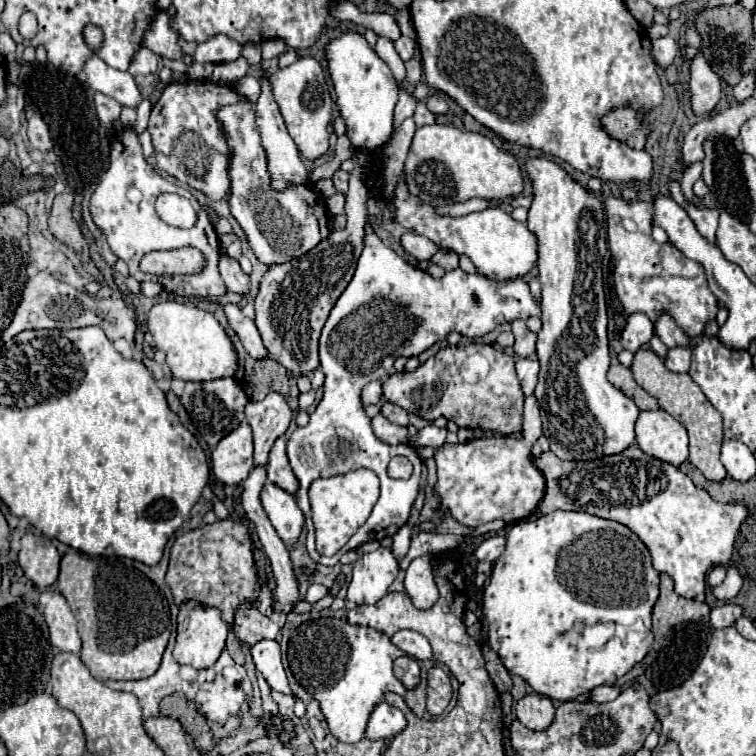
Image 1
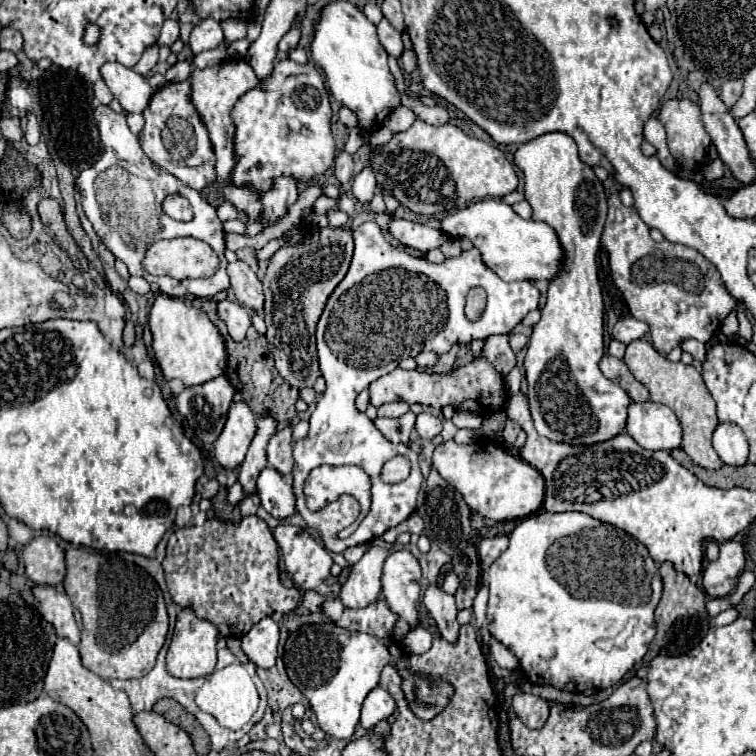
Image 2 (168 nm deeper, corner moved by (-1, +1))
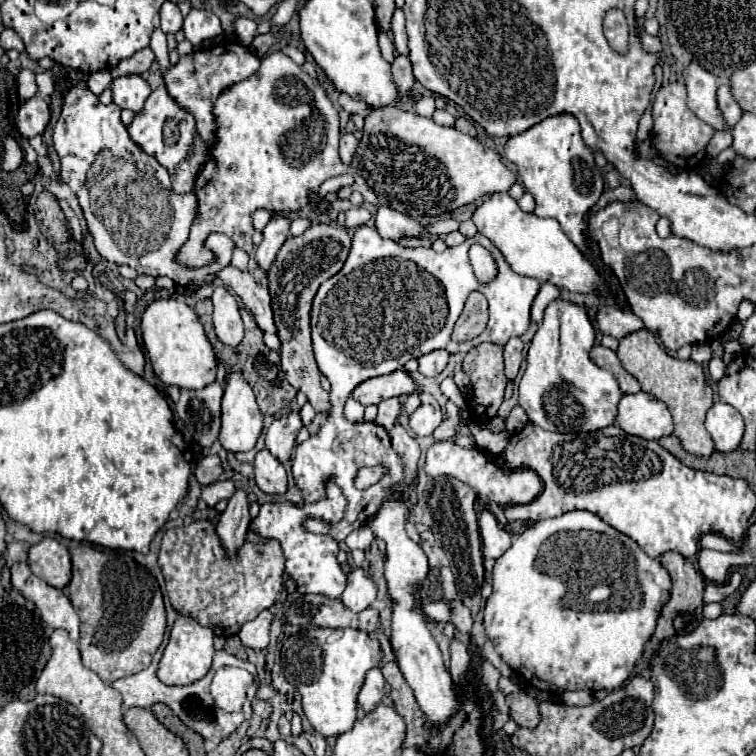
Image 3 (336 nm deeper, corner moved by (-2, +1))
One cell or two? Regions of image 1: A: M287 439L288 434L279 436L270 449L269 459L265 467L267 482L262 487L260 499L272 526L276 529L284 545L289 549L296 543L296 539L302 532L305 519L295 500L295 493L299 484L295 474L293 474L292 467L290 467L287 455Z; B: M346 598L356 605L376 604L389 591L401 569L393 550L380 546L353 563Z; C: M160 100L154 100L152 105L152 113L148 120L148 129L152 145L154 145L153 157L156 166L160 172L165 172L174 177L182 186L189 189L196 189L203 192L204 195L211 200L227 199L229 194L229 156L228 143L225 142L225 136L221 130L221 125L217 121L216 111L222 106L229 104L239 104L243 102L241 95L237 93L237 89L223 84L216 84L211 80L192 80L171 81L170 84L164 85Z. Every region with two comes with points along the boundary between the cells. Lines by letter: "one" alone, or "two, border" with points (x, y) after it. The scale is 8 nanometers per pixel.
A: two, border (267, 481), (274, 482), (294, 495)
B: one
C: one

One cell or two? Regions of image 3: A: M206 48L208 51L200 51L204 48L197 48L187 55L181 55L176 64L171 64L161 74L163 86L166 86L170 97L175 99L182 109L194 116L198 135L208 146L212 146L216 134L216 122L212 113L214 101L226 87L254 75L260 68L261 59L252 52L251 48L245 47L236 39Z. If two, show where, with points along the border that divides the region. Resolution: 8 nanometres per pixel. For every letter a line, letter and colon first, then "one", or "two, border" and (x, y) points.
A: one

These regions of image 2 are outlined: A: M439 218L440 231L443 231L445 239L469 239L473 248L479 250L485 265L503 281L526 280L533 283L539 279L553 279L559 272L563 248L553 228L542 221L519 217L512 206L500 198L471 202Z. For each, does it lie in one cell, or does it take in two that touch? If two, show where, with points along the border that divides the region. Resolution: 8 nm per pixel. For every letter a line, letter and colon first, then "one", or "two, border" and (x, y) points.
A: one

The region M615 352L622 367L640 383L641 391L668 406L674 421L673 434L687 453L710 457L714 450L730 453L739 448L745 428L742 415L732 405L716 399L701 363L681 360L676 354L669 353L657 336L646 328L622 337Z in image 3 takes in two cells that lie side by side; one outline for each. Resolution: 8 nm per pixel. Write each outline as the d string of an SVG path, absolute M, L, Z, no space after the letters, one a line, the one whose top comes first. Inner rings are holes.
M646 328L622 337L615 352L618 354L622 367L640 383L641 391L660 399L668 406L674 421L673 434L678 437L687 453L710 457L715 447L710 433L706 430L705 418L716 396L712 387L708 385L705 369L701 363L681 360L676 354L669 353L660 344L657 336Z
M715 399L706 413L705 427L712 437L715 450L730 453L739 448L745 424L735 407Z

